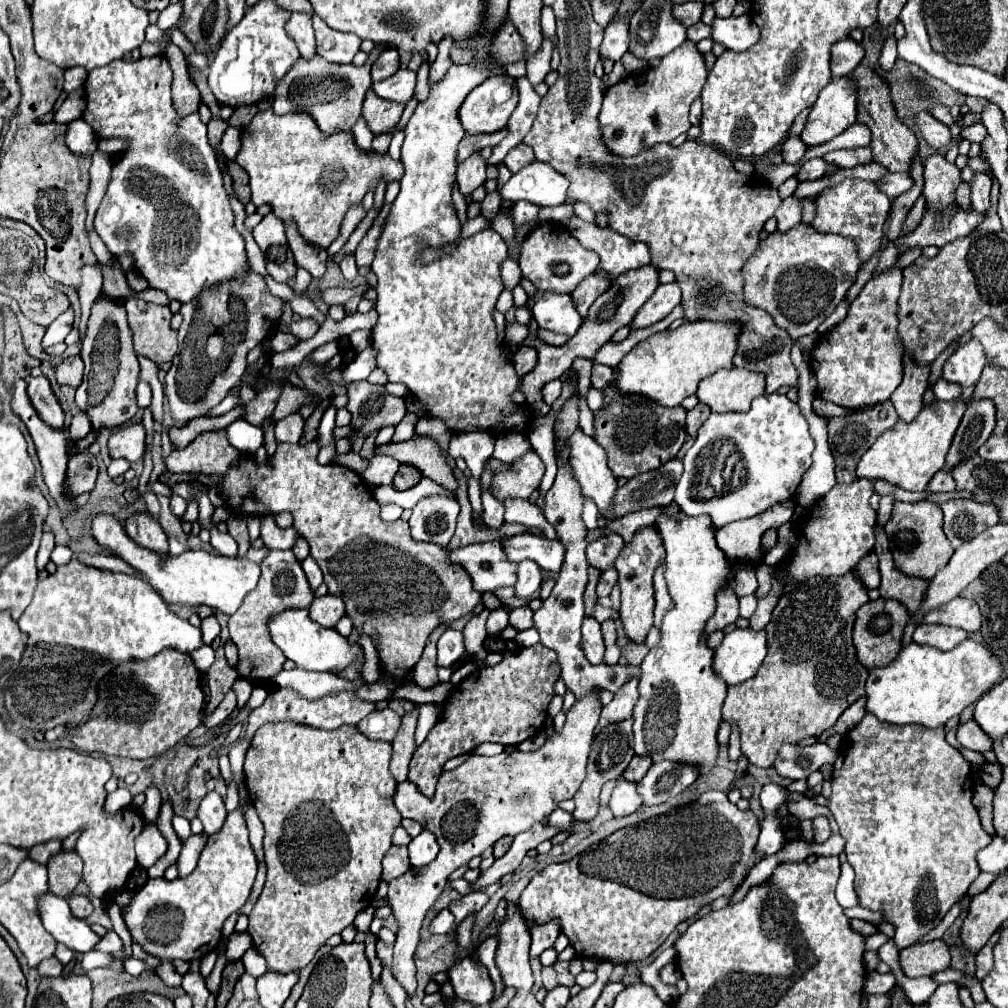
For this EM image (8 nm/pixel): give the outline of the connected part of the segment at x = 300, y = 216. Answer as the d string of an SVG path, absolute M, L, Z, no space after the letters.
M273 109L259 111L251 123L241 133L241 149L235 157L235 161L249 173L249 185L251 185L251 201L259 207L263 203L269 203L273 207L273 213L281 221L295 221L299 227L299 233L309 241L323 249L327 249L337 237L341 223L347 215L347 211L363 201L367 191L371 187L377 187L381 181L401 181L405 169L401 161L393 161L389 153L377 153L377 151L361 151L355 143L355 137L351 131L335 131L331 135L321 133L315 119L309 113L287 113L277 115Z

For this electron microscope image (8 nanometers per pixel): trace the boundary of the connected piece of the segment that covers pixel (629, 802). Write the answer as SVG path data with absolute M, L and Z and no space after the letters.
M621 779L621 781L615 785L613 795L611 795L611 801L609 801L609 807L611 807L613 815L615 815L615 817L631 815L631 813L635 813L641 805L643 805L643 799L641 799L641 795L637 793L637 783L627 781L627 779Z

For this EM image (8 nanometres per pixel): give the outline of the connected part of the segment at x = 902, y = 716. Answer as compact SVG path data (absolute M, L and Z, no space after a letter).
M971 639L961 641L951 651L939 651L909 643L899 657L883 669L873 669L865 683L867 711L881 721L905 725L919 723L925 727L945 725L951 717L973 705L1003 675L1001 659L985 645Z

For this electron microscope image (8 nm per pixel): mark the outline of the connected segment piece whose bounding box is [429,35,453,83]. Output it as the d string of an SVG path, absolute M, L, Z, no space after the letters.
M447 35L445 39L441 39L441 43L439 43L439 55L437 55L437 59L433 61L433 65L431 65L431 71L429 71L429 83L435 83L435 81L439 81L445 73L447 73L447 69L449 69L449 65L451 65L451 59L449 59L449 49L453 47L453 39Z

